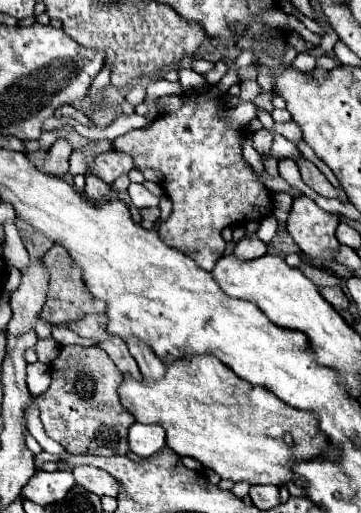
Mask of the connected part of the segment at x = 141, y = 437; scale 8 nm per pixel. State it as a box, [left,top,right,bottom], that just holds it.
[130,423,166,457]

